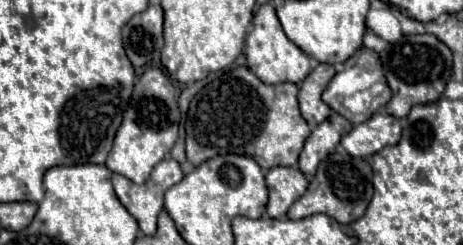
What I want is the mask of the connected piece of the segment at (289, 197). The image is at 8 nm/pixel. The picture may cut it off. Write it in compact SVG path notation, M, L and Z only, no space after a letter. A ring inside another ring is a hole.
M277 166L265 174L269 188L267 214L271 218L285 218L291 204L307 190L307 178L299 168Z

